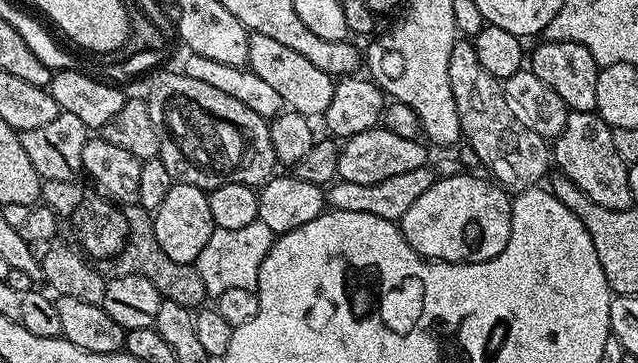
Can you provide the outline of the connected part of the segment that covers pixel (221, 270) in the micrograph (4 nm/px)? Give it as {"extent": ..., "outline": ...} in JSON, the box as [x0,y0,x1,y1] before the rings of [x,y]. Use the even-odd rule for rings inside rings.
{"extent":[195,220,275,299],"outline":[[[260,220],[248,223],[247,227],[242,227],[239,230],[216,227],[212,233],[212,238],[208,239],[207,246],[204,247],[195,261],[197,270],[200,271],[200,277],[204,282],[207,296],[217,299],[220,294],[233,288],[255,290],[258,285],[260,265],[274,245],[275,236],[271,228],[265,226]]]}

